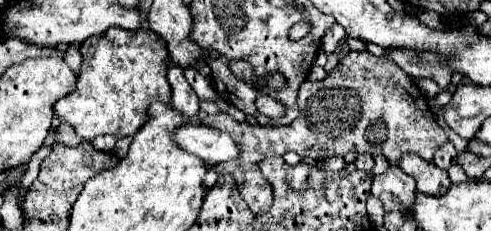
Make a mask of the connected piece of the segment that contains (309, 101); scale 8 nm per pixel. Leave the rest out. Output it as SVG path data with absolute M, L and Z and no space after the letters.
M366 50L364 52L348 52L340 60L340 64L322 82L306 80L300 86L298 106L300 106L300 116L290 126L278 126L278 128L260 126L260 124L246 124L246 122L238 124L232 116L228 116L224 112L220 112L216 116L206 116L202 120L202 124L210 126L210 128L228 132L232 136L232 140L238 144L238 148L240 148L238 160L230 160L226 164L216 164L212 168L216 168L218 174L230 174L234 178L234 182L238 184L240 196L246 200L246 204L250 206L250 210L254 214L268 212L273 204L272 187L258 168L258 162L268 156L284 156L288 150L292 150L292 152L300 154L302 158L310 156L314 160L326 160L330 156L346 156L348 152L358 152L358 154L382 154L392 166L396 166L400 162L400 156L404 156L406 152L414 152L414 154L422 156L426 162L432 162L436 148L440 148L442 144L448 142L446 132L434 120L434 114L430 112L430 106L426 104L426 100L422 100L422 94L416 88L416 84L392 62L386 62L384 58L376 58L374 54L370 54Z

